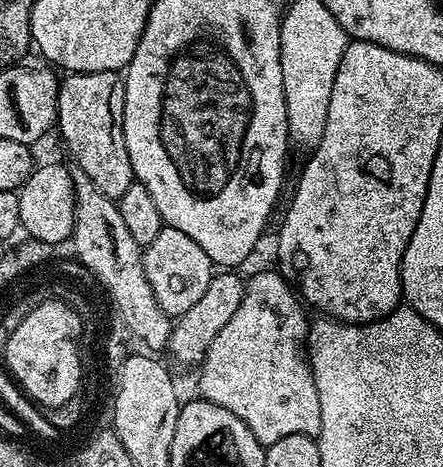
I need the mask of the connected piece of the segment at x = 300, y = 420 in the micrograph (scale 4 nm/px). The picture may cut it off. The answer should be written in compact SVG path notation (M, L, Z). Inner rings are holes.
M278 269L257 271L246 279L241 306L217 332L198 367L200 395L233 412L265 448L281 436L304 434L318 439L321 432L321 400L317 400L317 384L305 353L309 342L306 312L300 295Z

